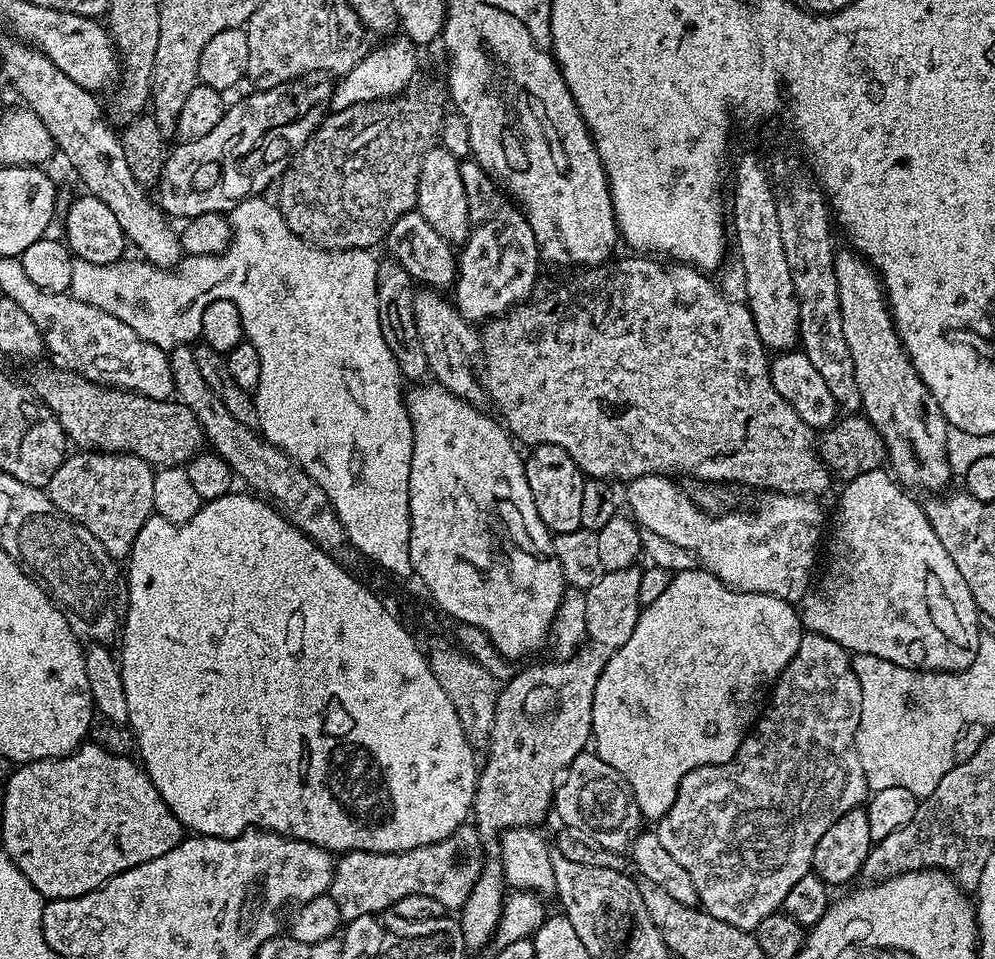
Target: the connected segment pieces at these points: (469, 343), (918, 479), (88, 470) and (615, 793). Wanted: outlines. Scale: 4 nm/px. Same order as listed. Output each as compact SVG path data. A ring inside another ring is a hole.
M436 290L417 291L414 295L414 322L418 326L418 338L422 341L422 350L426 350L428 371L435 383L441 384L458 398L470 404L479 405L486 393L478 379L478 372L472 369L472 355L477 355L478 340L472 337L473 325L465 320L451 299L443 300Z
M847 251L835 253L834 274L838 278L842 334L846 334L846 346L854 358L854 382L858 382L862 415L883 438L891 475L905 489L947 489L944 487L954 479L948 461L948 419L908 360L876 269L859 252Z
M76 450L65 455L62 466L54 470L54 478L50 478L46 491L50 502L54 502L62 514L86 526L113 558L124 558L131 553L142 526L146 526L156 511L155 477L153 465L137 456Z
M592 750L581 752L563 773L554 793L554 812L555 815L556 812L560 815L561 821L559 823L563 827L582 830L582 834L586 834L586 838L590 838L598 846L618 853L631 849L633 840L642 831L640 807L636 804L636 799L632 789L628 787L627 780L622 778L622 774L618 774L618 770L614 770L614 766L602 762L602 758Z

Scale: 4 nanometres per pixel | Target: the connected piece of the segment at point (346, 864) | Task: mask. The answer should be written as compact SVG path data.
M471 823L461 824L454 834L450 834L442 842L432 842L430 846L407 848L405 852L346 852L335 863L332 874L330 895L338 906L341 921L347 922L363 916L375 916L387 913L398 902L398 898L406 898L410 894L426 894L426 898L438 898L446 910L463 908L466 898L470 898L470 890L474 890L474 882L478 882L480 871L484 869L486 853L479 832Z

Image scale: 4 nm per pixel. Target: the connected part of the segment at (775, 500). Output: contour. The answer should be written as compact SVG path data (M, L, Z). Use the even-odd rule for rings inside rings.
M661 474L640 476L636 480L627 481L627 511L643 531L653 531L659 537L666 538L666 542L674 542L674 546L690 550L693 557L707 571L737 592L770 594L788 601L793 606L803 601L814 580L812 571L816 568L816 551L820 548L820 527L824 524L824 512L820 509L819 499L768 490L757 502L756 512L728 512L725 516L718 516L720 514L705 512L689 493L687 496L678 485L671 484L668 480L671 479Z

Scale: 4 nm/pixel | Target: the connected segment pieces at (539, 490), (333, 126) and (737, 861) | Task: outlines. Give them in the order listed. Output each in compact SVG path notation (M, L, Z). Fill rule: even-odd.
M538 444L524 460L526 482L530 482L530 494L534 498L534 506L538 510L538 518L548 527L549 532L573 532L578 530L582 522L582 486L586 479L583 472L562 450L562 446Z
M428 84L425 88L413 87L411 90L405 91L403 95L397 95L391 99L368 101L365 104L356 104L344 109L341 112L332 112L317 127L316 131L292 158L284 175L278 182L278 198L276 197L276 205L280 213L286 218L286 224L290 226L290 230L296 236L301 237L308 244L316 248L326 249L328 251L344 251L346 249L373 249L374 245L383 243L386 236L394 226L394 222L400 216L413 211L417 202L417 186L420 181L420 171L422 170L422 162L424 155L431 148L437 147L438 141L441 139L443 130L444 117L446 115L446 92L443 87L440 88L436 84Z
M805 634L800 640L798 646L798 654L794 654L794 658L790 658L790 662L786 666L786 670L782 670L782 674L777 676L770 688L770 696L772 692L772 708L765 707L762 715L757 719L754 727L745 736L742 746L738 746L738 754L734 754L734 758L730 758L730 762L725 764L715 764L714 766L702 766L690 770L690 774L686 774L686 778L682 778L682 782L678 786L678 794L674 798L674 806L670 806L670 810L655 825L654 831L656 837L662 842L662 846L666 846L666 850L671 854L680 865L686 869L686 874L690 874L691 880L694 882L694 890L698 890L700 895L699 907L708 912L714 918L718 918L722 922L730 922L730 926L738 926L745 930L754 930L762 922L762 918L766 918L770 913L777 911L783 905L786 894L790 894L790 889L794 887L794 882L798 882L798 878L809 875L812 872L812 859L814 858L814 846L818 846L818 838L822 838L822 834L826 834L826 830L830 830L830 826L834 826L834 822L838 822L838 818L842 818L842 814L846 814L850 810L861 807L865 803L866 797L869 795L870 789L866 782L866 774L862 770L862 762L858 762L858 750L856 749L856 731L858 730L858 722L862 714L862 686L856 677L856 671L852 669L853 657L845 648L838 646L838 642L830 642L830 638L818 636L815 634Z

